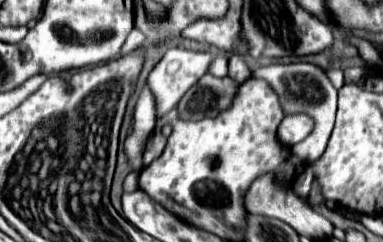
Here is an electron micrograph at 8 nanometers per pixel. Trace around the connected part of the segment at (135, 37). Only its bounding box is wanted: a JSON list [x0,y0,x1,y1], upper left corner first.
[121,27,146,54]

